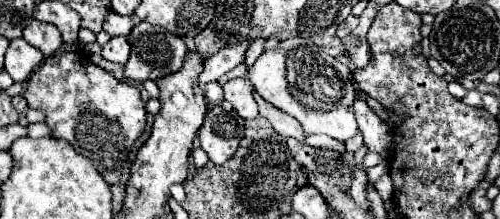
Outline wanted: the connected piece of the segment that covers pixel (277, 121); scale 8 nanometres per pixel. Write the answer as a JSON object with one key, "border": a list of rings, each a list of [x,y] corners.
{"border":[[[255,94],[255,100],[259,104],[259,114],[271,122],[271,126],[275,128],[277,134],[281,134],[281,136],[293,136],[299,142],[305,142],[305,132],[303,132],[301,124],[295,118],[289,118],[287,114],[283,114],[281,110],[277,110],[269,102],[265,102],[259,94]]]}

